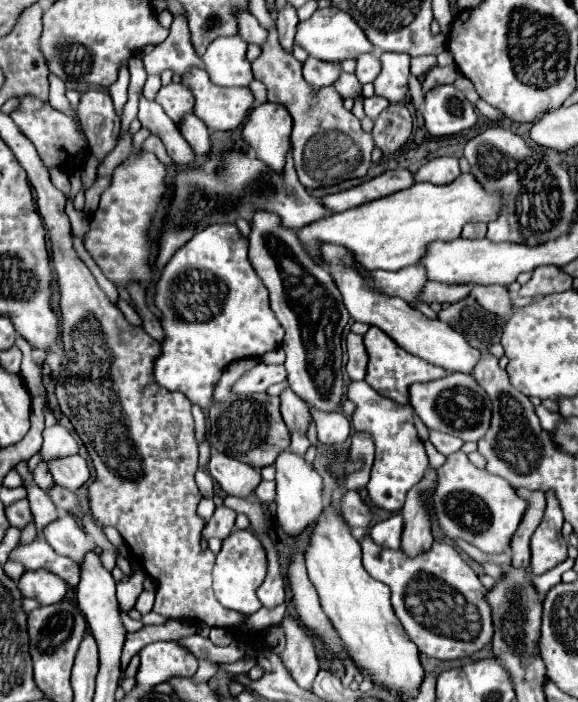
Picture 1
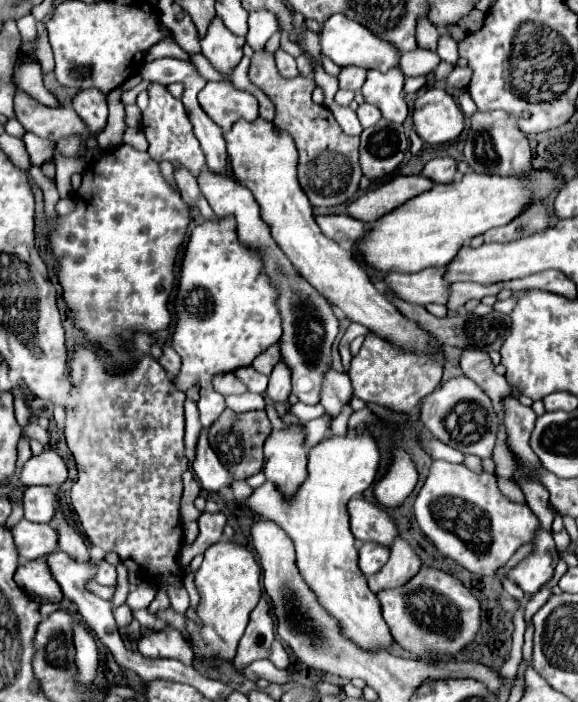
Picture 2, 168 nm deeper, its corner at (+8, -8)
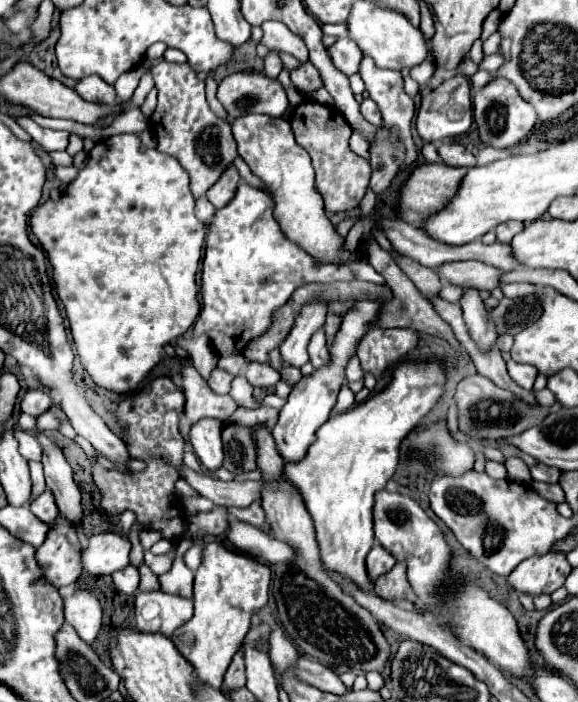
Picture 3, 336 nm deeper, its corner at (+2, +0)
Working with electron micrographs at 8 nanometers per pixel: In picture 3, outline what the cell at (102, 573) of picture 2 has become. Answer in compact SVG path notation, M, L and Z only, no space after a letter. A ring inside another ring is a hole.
M126 566L126 568L118 570L118 572L114 572L114 574L112 574L112 580L114 580L114 586L116 586L120 592L132 596L132 594L136 592L136 588L138 588L140 576L138 576L138 570L136 570L134 566Z

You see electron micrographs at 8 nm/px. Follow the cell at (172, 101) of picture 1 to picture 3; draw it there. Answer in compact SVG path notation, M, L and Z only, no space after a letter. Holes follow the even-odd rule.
M158 62L152 68L152 78L158 90L158 106L148 124L156 136L156 148L174 156L190 174L190 190L194 198L204 196L218 180L218 174L222 174L222 168L232 164L236 158L236 142L232 138L230 124L222 122L210 110L204 96L204 82L196 78L196 72L188 64Z

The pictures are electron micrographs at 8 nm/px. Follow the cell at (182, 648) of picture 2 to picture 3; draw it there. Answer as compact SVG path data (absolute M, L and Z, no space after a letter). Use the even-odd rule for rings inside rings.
M162 590L136 594L134 624L138 632L160 632L172 636L192 616L192 600L166 594Z

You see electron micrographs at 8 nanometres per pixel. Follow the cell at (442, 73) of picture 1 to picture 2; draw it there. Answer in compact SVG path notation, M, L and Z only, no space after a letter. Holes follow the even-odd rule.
M454 68L450 72L450 76L446 78L446 84L454 86L456 90L460 90L460 88L466 88L470 84L470 78L472 78L472 70L470 68Z

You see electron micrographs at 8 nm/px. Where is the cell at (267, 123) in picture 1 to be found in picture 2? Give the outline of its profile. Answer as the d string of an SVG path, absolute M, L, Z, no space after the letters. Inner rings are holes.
M256 118L254 122L238 120L230 128L230 132L224 134L224 138L234 178L244 182L256 196L256 202L260 204L260 214L272 230L272 238L276 240L276 244L280 244L280 250L288 256L300 276L306 278L328 302L340 308L350 322L368 326L370 332L384 336L396 346L404 346L420 354L436 354L440 344L428 332L420 330L414 322L406 320L390 304L390 300L374 288L368 274L358 264L354 252L346 246L336 244L334 240L328 240L328 236L320 232L314 220L312 204L306 192L300 188L296 176L298 152L294 140L264 118Z

